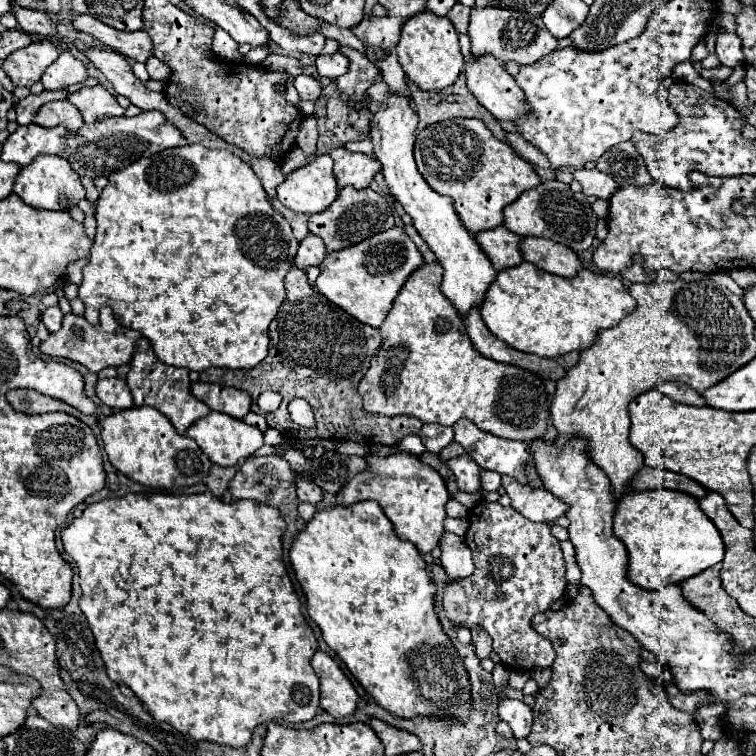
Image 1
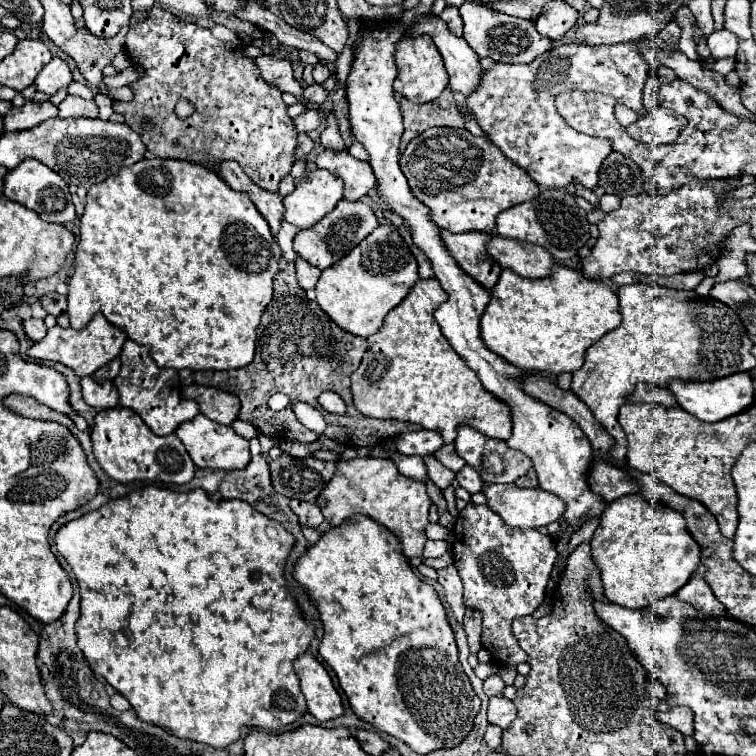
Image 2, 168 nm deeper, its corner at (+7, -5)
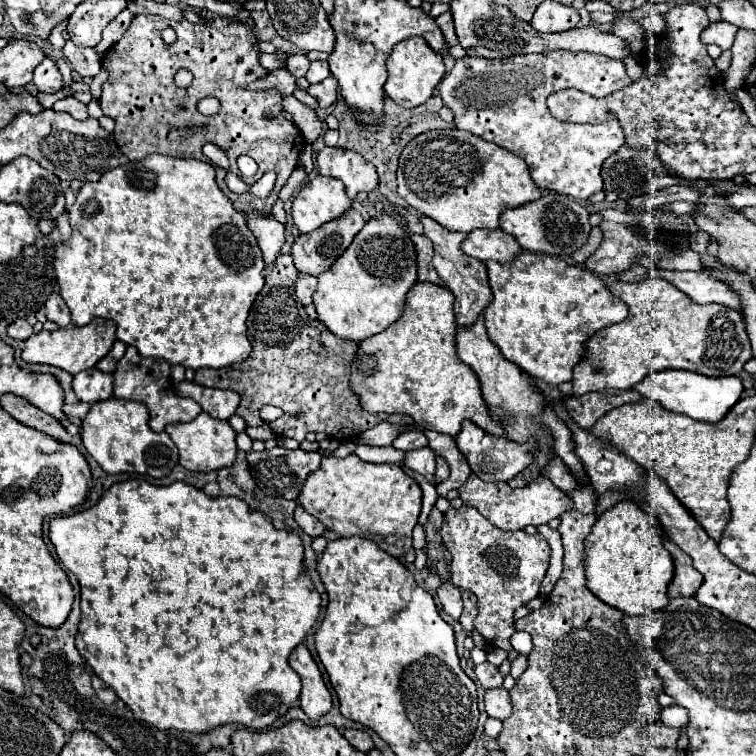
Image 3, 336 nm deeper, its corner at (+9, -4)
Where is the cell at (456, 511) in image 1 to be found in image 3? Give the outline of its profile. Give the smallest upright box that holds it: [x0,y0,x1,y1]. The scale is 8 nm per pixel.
[414,475,438,525]

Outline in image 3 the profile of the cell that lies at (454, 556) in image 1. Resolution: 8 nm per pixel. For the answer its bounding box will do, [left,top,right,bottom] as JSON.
[436,581,462,619]

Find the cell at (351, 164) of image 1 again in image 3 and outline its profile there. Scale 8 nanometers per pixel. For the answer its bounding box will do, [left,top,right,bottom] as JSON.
[316,147,378,199]

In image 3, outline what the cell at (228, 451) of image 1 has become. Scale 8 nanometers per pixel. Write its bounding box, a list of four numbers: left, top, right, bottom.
[166,413,236,471]

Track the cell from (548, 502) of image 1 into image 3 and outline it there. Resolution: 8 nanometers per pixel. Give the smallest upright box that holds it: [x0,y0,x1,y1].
[458,473,572,531]

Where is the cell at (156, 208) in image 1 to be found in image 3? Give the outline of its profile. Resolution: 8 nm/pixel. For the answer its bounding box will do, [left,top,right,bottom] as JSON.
[56,155,264,369]

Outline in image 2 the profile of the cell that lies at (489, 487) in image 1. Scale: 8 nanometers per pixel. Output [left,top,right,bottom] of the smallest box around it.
[456,466,482,494]

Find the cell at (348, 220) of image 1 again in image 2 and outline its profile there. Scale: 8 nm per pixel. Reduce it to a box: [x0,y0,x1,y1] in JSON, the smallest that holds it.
[294,200,378,270]

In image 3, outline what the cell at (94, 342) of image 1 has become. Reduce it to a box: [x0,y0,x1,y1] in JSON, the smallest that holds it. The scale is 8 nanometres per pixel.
[22,319,116,375]

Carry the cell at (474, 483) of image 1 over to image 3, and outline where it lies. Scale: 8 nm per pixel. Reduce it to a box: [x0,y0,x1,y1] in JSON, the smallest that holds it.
[406,447,436,485]

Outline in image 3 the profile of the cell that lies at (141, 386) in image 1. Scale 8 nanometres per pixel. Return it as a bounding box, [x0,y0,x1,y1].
[114,347,202,431]

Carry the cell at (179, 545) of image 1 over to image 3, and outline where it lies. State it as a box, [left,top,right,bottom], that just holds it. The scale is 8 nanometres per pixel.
[50,479,320,735]

